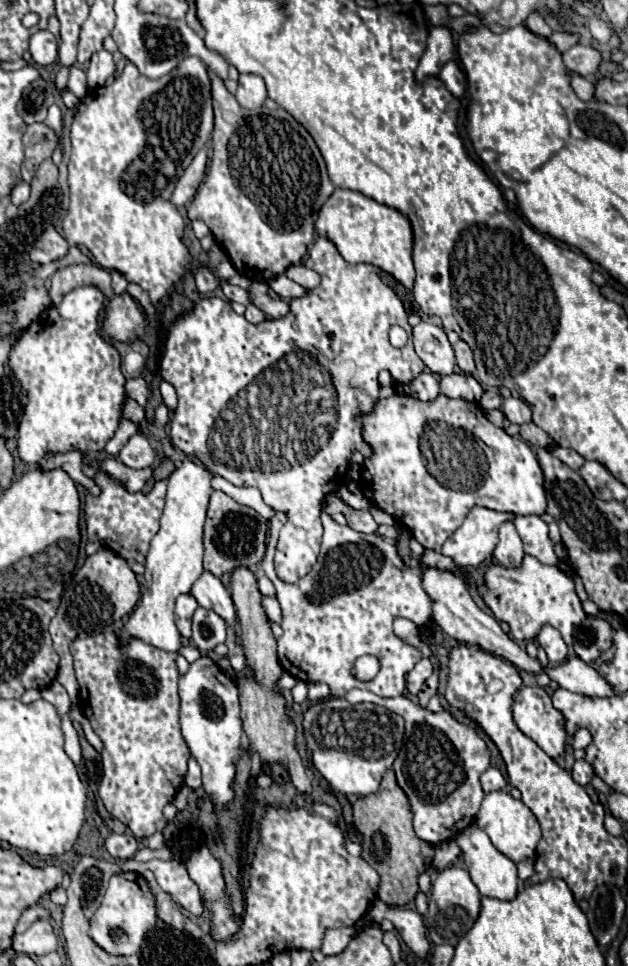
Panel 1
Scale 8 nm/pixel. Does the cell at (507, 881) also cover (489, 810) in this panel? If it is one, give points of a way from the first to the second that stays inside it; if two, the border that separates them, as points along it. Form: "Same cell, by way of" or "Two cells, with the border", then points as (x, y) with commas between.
Two cells, with the border (475, 822), (482, 831), (488, 834), (492, 845), (500, 853), (503, 853), (508, 859), (517, 864)

